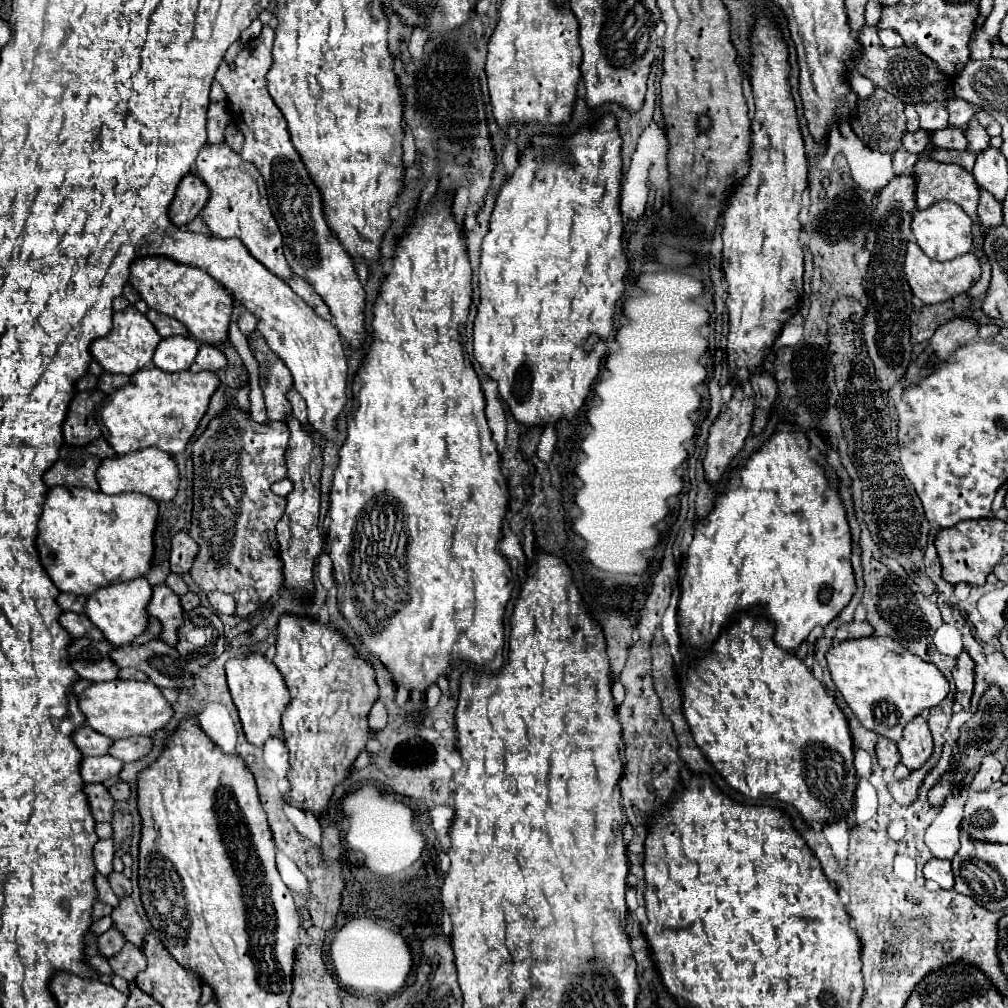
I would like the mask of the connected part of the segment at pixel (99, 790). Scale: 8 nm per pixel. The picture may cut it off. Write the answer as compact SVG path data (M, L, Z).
M85 784L83 792L89 800L89 808L93 812L93 818L97 822L111 822L113 798L109 796L107 788L103 784Z

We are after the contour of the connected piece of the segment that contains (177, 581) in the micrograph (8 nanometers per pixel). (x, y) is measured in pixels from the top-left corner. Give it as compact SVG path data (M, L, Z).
M169 574L167 576L167 580L165 580L165 584L169 584L169 588L175 592L175 594L179 594L179 596L183 596L185 592L187 592L187 584L181 580L181 576L177 576L177 574Z

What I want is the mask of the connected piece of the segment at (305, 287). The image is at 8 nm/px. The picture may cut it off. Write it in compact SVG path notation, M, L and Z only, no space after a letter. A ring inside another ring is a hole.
M293 276L293 278L289 280L289 286L293 288L293 292L297 292L297 294L315 310L317 316L321 316L321 318L325 318L325 320L331 320L331 312L329 312L327 304L321 300L321 296L319 296L305 280Z

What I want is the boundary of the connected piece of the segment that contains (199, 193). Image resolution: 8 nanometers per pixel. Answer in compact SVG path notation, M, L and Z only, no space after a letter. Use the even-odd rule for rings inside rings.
M187 174L179 186L177 186L177 194L169 206L169 218L175 226L185 226L187 222L191 222L203 208L203 204L209 200L209 192L205 182L195 176L195 174Z

